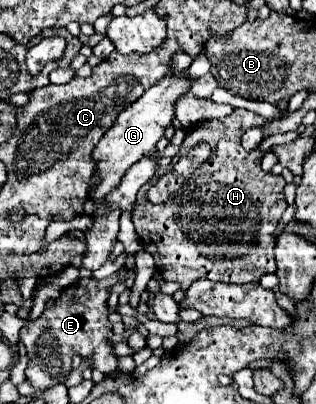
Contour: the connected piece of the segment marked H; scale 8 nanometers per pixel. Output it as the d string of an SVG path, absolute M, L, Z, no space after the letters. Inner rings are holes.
M241 108L221 120L205 122L195 128L189 138L209 142L211 156L193 172L187 186L175 192L175 196L167 202L151 204L146 195L149 187L162 176L161 172L157 172L138 191L131 218L139 238L143 240L143 248L155 258L163 280L179 282L181 290L187 290L201 278L209 278L213 282L249 284L259 282L263 274L275 272L273 230L287 208L283 198L285 180L261 170L263 154L259 147L247 152L241 144L241 136L249 128L265 126L267 122L267 118ZM217 238L229 238L229 242L219 244ZM205 258L241 258L243 262L205 262Z

